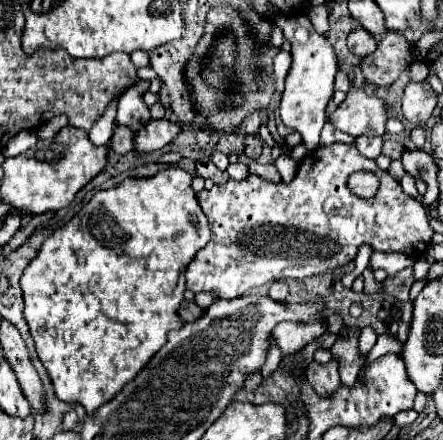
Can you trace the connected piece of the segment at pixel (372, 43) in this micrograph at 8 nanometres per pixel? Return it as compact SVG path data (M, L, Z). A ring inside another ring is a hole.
M364 28L352 30L352 32L348 34L348 48L350 48L354 54L358 54L358 56L368 56L368 54L372 54L372 52L376 50L376 46L378 46L376 38L374 38L368 30L364 30Z

